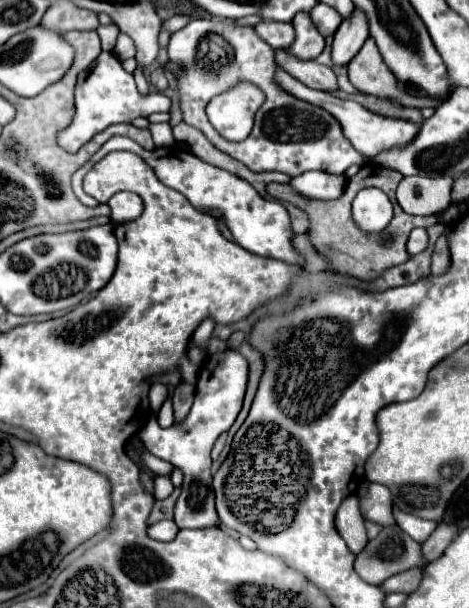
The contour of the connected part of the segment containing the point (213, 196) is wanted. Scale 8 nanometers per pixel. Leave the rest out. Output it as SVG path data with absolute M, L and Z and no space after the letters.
M112 136L108 142L104 142L100 146L100 150L72 176L72 190L74 194L78 196L78 200L86 206L96 206L96 200L92 196L88 196L84 190L82 190L82 178L84 174L100 160L100 156L106 156L108 152L114 152L114 150L128 150L128 152L134 152L138 156L142 156L154 170L158 180L184 194L188 198L188 202L200 210L200 212L220 212L220 218L224 220L224 224L228 226L228 230L232 232L234 240L248 252L252 254L258 254L258 256L272 256L272 258L278 258L278 260L284 260L284 262L290 262L290 264L300 264L300 256L294 252L292 244L290 244L290 236L292 236L292 230L290 230L290 218L288 218L288 212L286 208L280 204L280 202L274 202L274 200L264 200L246 180L218 168L218 166L212 166L200 158L196 158L194 154L190 152L184 152L184 150L178 150L176 146L172 148L154 148L154 150L144 150L136 140L128 138L128 136Z

